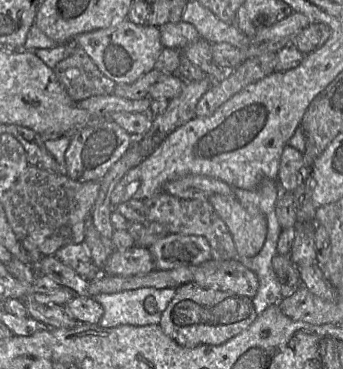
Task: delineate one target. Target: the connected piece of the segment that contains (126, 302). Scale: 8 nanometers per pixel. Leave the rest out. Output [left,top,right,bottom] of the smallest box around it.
[93,287,176,328]

